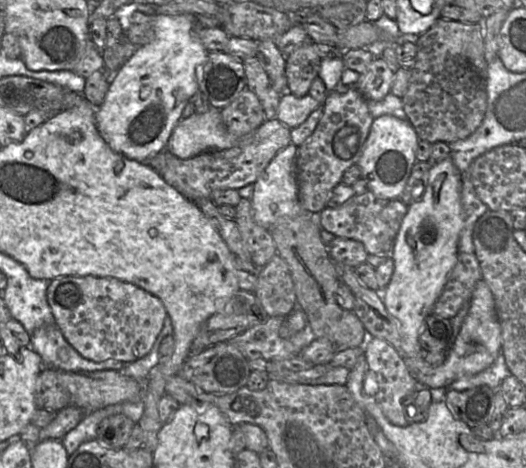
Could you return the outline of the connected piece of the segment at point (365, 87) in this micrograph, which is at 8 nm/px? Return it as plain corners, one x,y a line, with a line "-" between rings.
375,57
364,73
361,73
357,90
366,100
382,100
390,91
394,72
382,57

